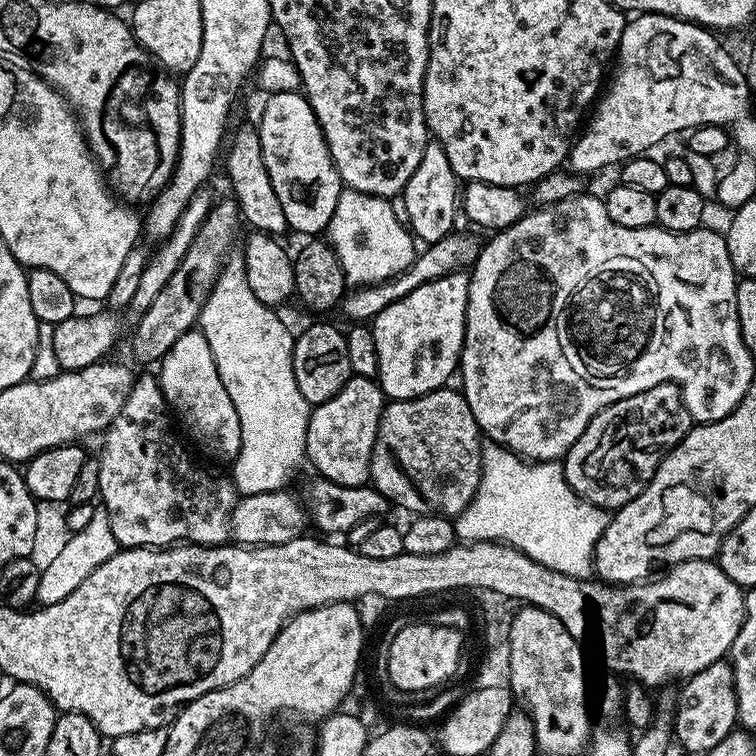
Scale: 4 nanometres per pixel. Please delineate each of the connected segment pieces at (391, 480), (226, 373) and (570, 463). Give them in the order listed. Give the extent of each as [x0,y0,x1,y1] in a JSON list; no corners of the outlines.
[[370,386,482,518],[198,255,310,496],[563,384,694,510]]

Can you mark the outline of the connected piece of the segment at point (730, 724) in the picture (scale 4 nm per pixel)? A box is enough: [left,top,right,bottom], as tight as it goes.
[674,659,737,754]

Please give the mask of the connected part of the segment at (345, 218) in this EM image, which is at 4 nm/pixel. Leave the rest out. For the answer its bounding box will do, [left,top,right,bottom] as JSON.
[326,190,418,285]

